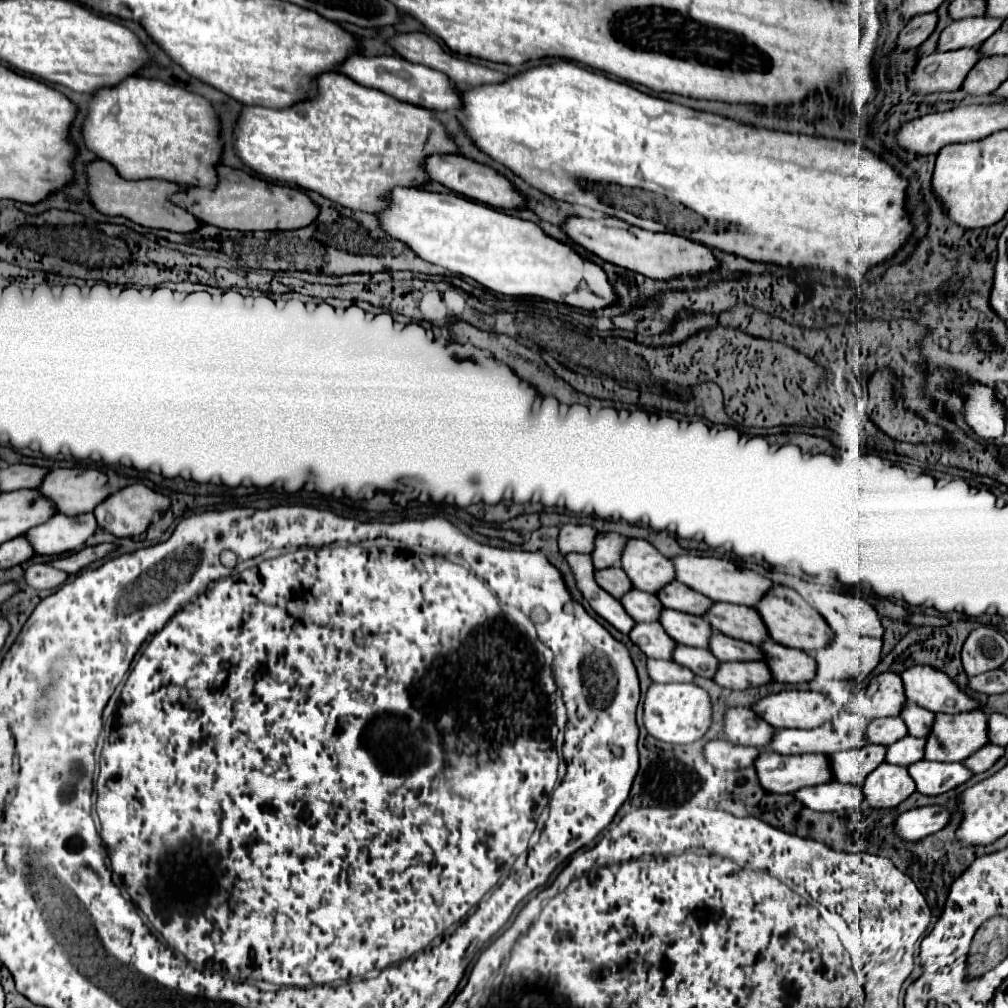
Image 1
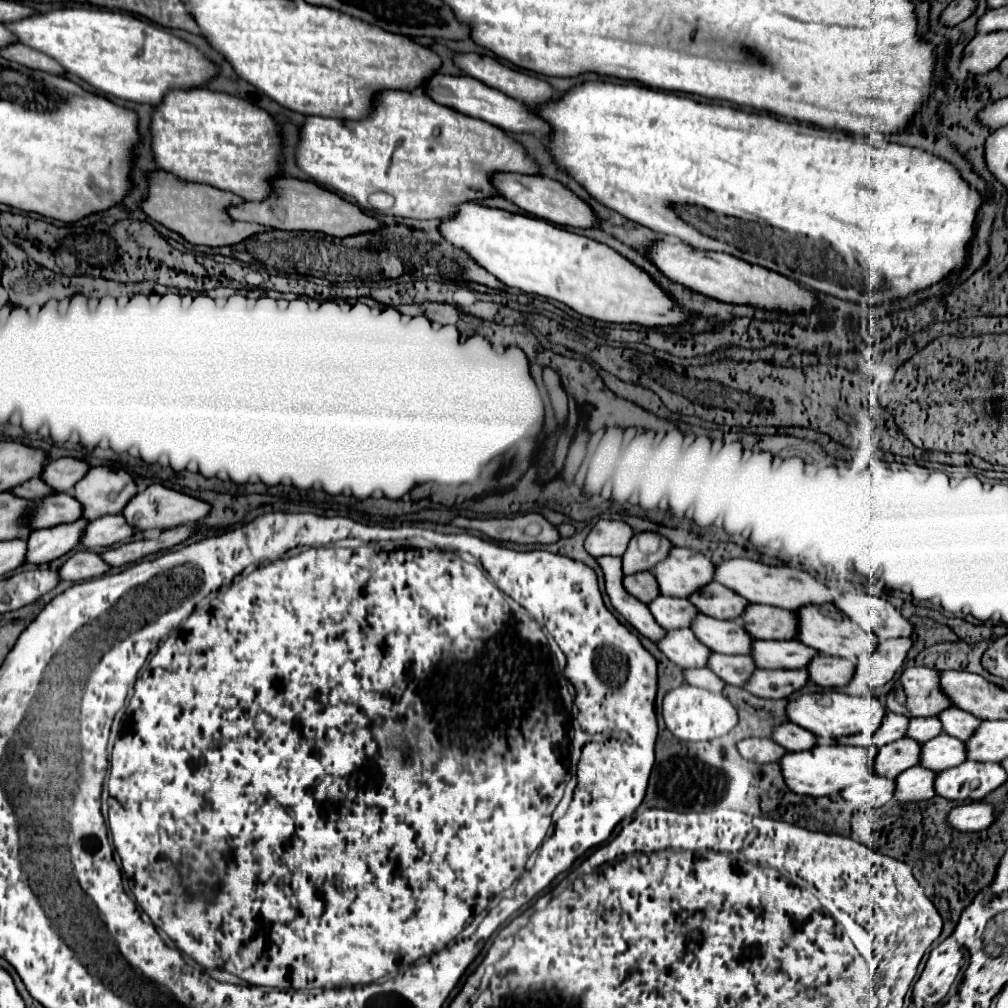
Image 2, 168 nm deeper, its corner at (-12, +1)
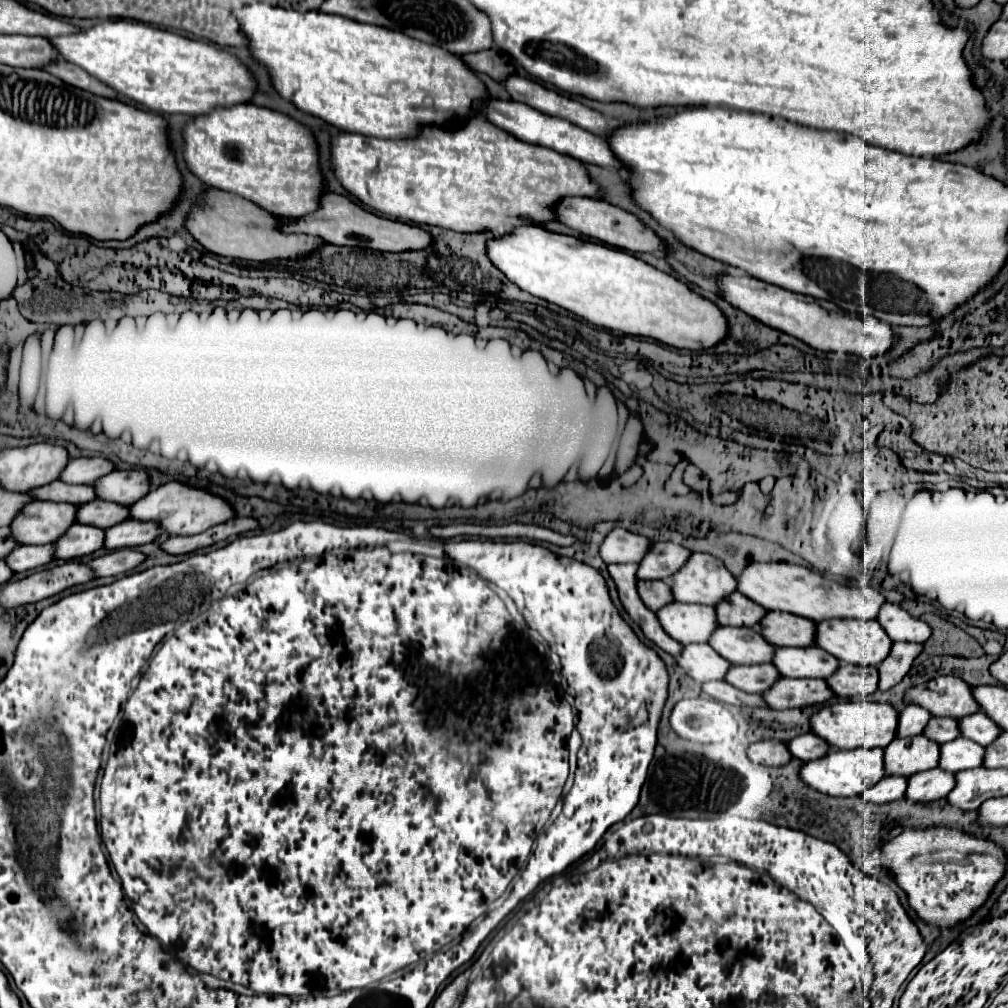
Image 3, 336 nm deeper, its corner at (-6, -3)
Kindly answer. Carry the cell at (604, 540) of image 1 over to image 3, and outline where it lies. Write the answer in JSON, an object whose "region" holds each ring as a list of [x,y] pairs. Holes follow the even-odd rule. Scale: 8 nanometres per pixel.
{"region":[[[658,542],[656,548],[640,562],[638,578],[640,580],[666,580],[686,564],[692,552],[674,542]]]}

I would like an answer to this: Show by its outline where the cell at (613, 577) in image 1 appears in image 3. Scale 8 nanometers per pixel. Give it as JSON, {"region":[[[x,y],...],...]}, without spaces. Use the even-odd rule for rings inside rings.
{"region":[[[640,580],[638,594],[644,600],[644,604],[654,612],[674,602],[674,598],[670,596],[670,584],[666,584],[664,580]]]}

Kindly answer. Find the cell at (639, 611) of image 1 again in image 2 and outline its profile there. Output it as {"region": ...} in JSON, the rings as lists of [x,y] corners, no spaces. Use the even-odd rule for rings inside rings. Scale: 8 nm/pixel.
{"region":[[[658,596],[656,600],[652,600],[648,604],[648,610],[664,630],[686,628],[698,614],[698,610],[692,608],[692,604],[688,604],[686,598],[666,598],[666,596]]]}

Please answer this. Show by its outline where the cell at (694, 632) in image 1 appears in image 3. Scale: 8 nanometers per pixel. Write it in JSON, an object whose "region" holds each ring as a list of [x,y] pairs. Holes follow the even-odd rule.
{"region":[[[720,626],[710,638],[710,646],[730,664],[762,664],[772,662],[776,646],[764,640],[758,628]]]}

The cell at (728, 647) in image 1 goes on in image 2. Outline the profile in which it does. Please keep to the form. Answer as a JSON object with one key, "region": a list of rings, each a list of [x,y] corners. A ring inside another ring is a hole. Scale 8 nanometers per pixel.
{"region":[[[754,640],[750,652],[756,668],[804,668],[816,650],[806,648],[798,640]]]}

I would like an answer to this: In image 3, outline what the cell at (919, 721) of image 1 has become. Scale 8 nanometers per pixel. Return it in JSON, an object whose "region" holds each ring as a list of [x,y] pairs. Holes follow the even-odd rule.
{"region":[[[976,712],[972,716],[960,718],[960,732],[964,738],[970,738],[982,746],[988,746],[1004,730],[998,728],[998,724],[994,724],[994,720],[988,720],[988,716],[984,712]]]}

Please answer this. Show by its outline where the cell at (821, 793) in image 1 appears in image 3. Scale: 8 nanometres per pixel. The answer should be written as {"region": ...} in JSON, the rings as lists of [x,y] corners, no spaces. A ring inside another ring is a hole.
{"region":[[[884,776],[876,786],[866,790],[866,798],[874,804],[886,804],[904,798],[904,792],[906,792],[906,776]]]}

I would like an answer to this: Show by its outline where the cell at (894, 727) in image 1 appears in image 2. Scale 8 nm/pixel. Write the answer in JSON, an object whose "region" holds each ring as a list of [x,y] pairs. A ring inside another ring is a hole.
{"region":[[[932,716],[932,718],[912,718],[912,720],[908,722],[908,732],[906,732],[906,736],[922,744],[922,742],[938,736],[940,732],[942,732],[942,724],[940,724],[940,720],[936,720],[934,716]]]}

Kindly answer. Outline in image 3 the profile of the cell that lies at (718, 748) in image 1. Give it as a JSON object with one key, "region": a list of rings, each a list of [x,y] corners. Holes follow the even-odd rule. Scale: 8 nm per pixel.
{"region":[[[764,740],[764,742],[752,744],[748,748],[748,758],[764,766],[786,766],[792,760],[790,750],[786,748],[786,742],[780,742],[780,740]]]}

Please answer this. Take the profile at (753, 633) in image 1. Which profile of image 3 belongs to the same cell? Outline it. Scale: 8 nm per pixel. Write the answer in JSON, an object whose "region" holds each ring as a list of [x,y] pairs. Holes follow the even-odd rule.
{"region":[[[770,612],[762,620],[762,636],[780,646],[814,646],[814,624],[802,616],[786,614],[786,612]]]}

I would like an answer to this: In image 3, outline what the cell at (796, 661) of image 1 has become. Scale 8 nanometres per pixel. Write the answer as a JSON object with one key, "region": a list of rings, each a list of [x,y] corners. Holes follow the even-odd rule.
{"region":[[[842,664],[828,680],[828,686],[844,698],[870,696],[878,688],[878,668]]]}

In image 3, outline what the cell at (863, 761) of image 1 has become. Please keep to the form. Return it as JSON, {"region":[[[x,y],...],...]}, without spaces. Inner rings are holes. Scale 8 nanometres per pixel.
{"region":[[[926,736],[896,738],[884,748],[886,774],[912,776],[922,770],[936,768],[940,760],[940,744]]]}

